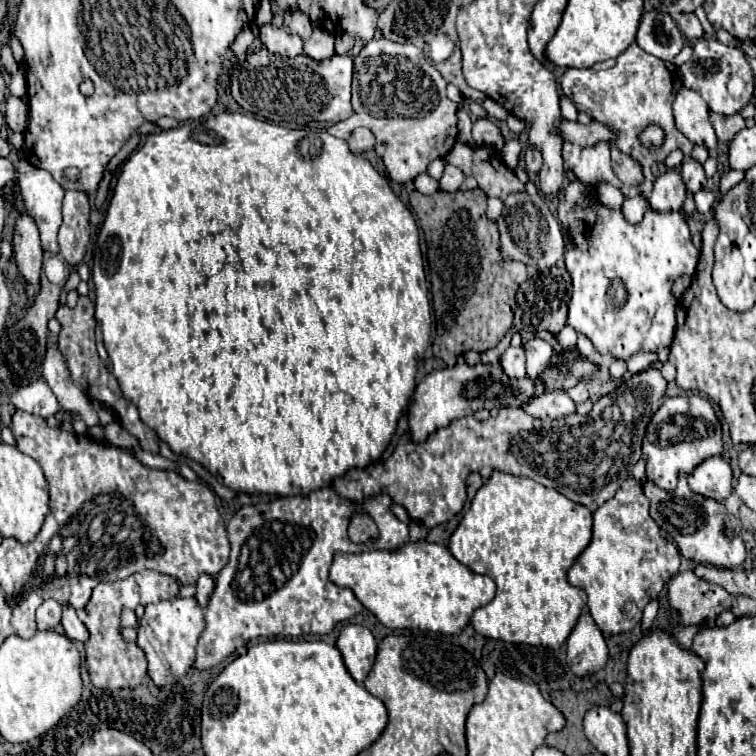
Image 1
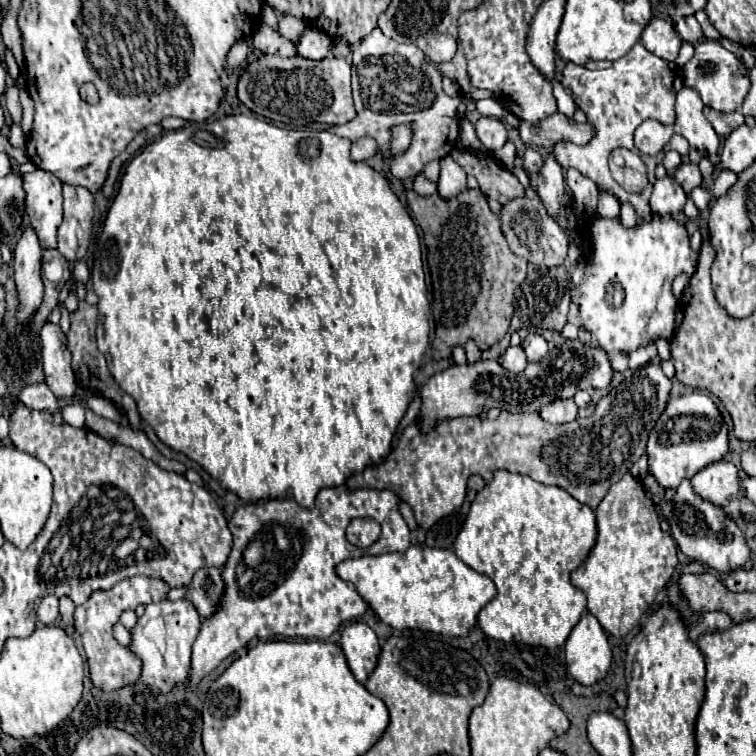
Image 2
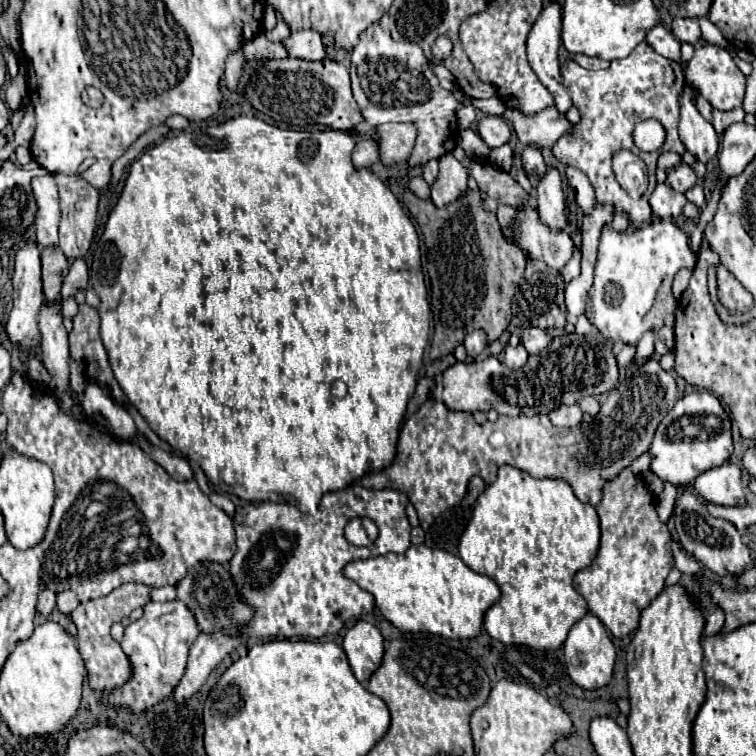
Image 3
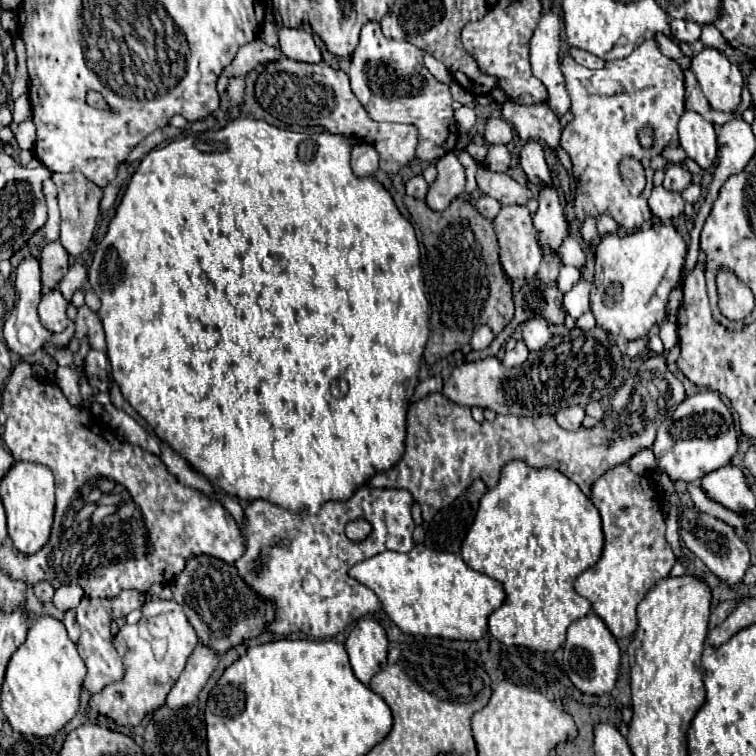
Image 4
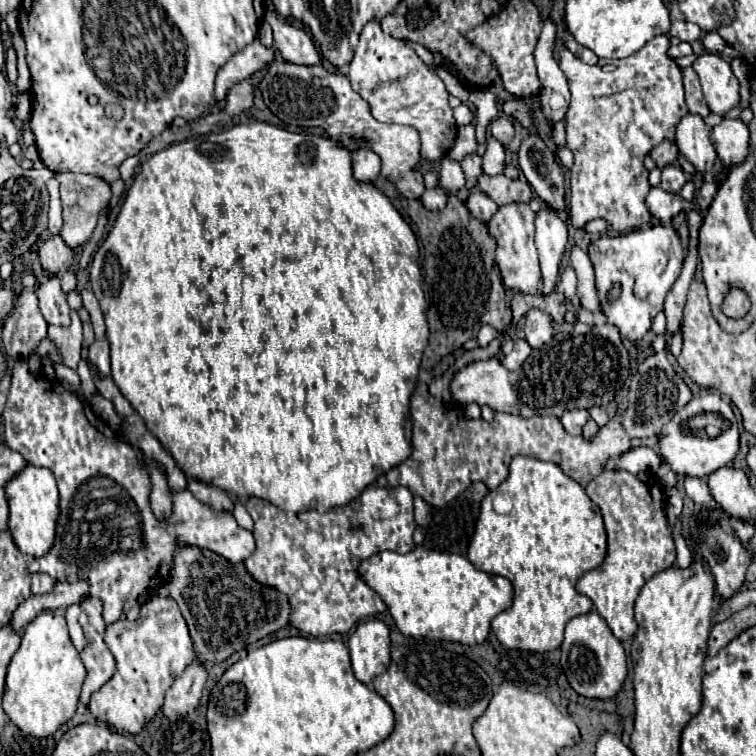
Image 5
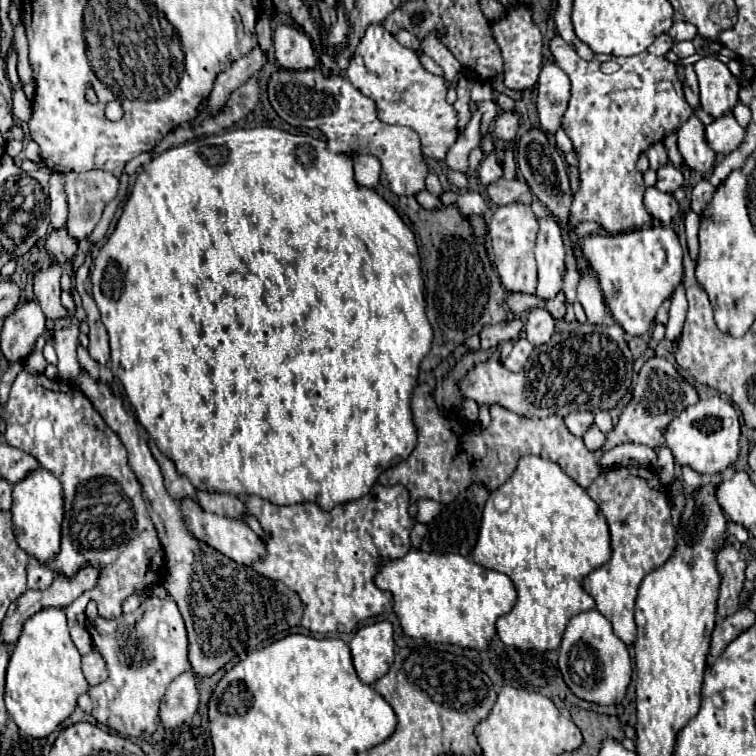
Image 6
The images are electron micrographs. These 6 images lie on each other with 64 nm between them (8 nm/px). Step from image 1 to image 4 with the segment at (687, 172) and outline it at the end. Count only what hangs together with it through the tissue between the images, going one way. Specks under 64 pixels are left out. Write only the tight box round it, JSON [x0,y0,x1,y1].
[664,164,692,192]

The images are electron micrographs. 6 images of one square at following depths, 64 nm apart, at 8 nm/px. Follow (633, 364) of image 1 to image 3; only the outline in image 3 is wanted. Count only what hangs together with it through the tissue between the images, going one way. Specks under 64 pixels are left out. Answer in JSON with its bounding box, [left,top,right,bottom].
[634,332,658,364]

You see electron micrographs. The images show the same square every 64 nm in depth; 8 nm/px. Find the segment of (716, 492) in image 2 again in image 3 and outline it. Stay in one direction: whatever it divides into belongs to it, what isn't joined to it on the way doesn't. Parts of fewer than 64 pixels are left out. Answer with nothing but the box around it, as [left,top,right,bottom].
[694,462,746,506]

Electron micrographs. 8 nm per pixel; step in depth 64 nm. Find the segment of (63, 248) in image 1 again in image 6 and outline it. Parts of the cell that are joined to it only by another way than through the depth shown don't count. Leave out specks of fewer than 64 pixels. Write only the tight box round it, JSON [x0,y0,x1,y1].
[64,170,118,242]

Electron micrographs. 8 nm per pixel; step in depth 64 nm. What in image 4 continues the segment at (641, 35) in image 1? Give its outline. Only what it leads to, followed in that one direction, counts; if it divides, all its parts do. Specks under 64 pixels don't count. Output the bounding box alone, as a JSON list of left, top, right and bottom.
[654,32,682,60]

